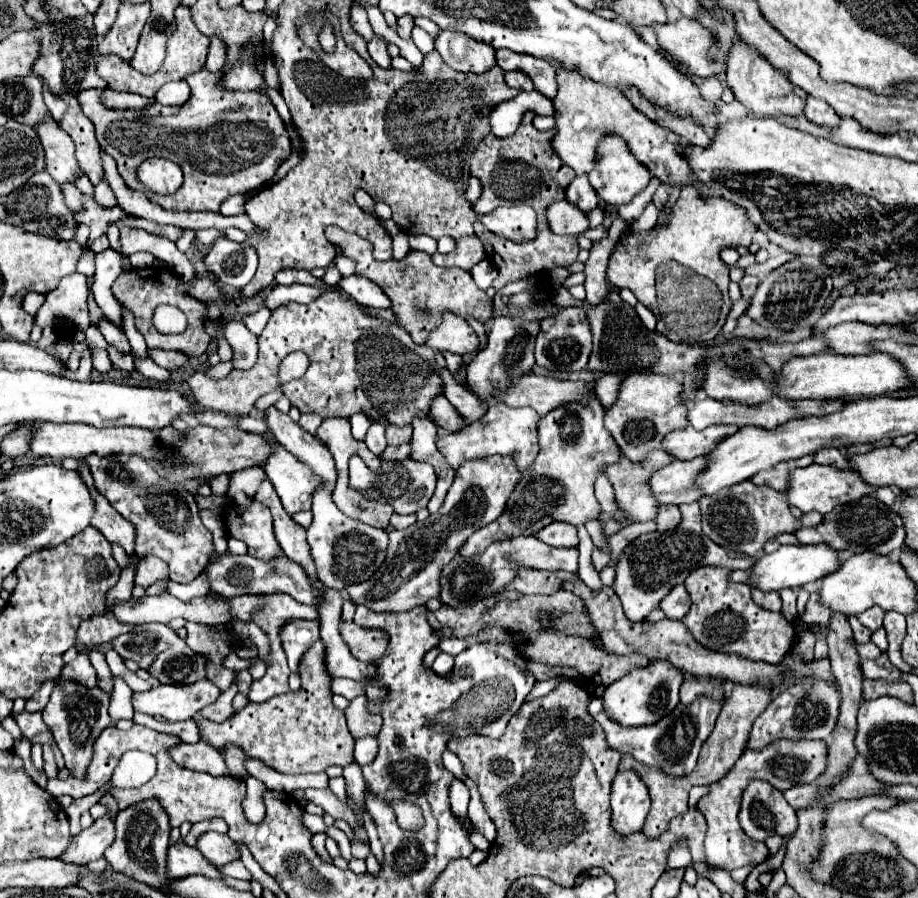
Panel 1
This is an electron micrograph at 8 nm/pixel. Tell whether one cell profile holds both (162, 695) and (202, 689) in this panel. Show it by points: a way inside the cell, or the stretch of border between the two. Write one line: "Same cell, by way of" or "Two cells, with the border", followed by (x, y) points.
Same cell, by way of (182, 697)

